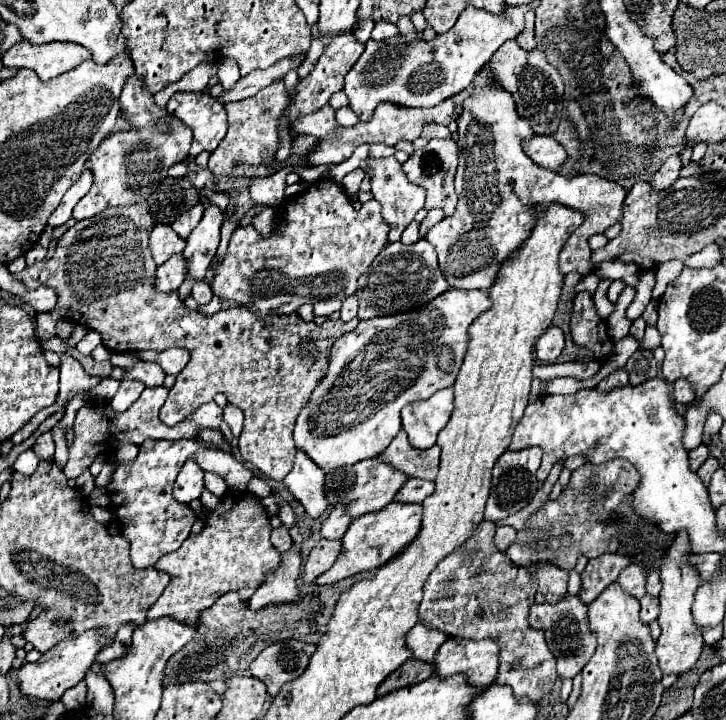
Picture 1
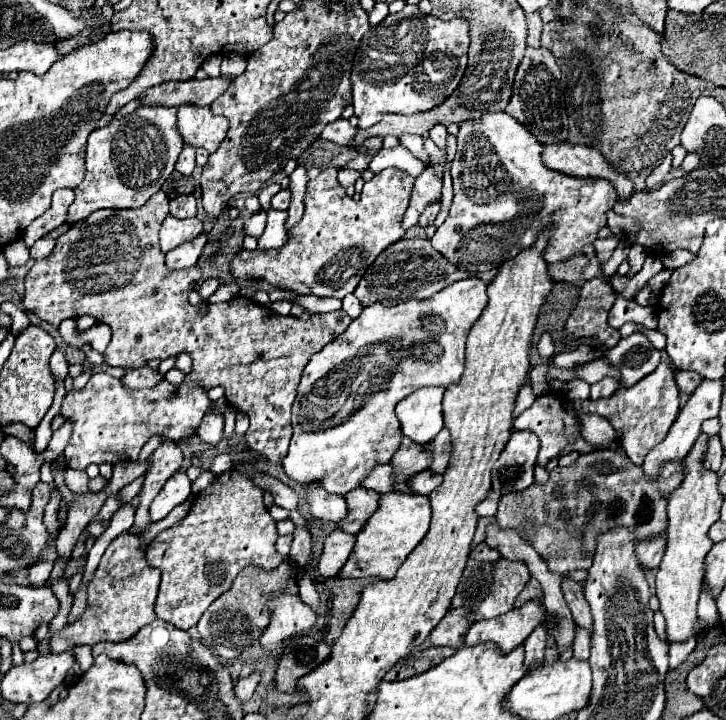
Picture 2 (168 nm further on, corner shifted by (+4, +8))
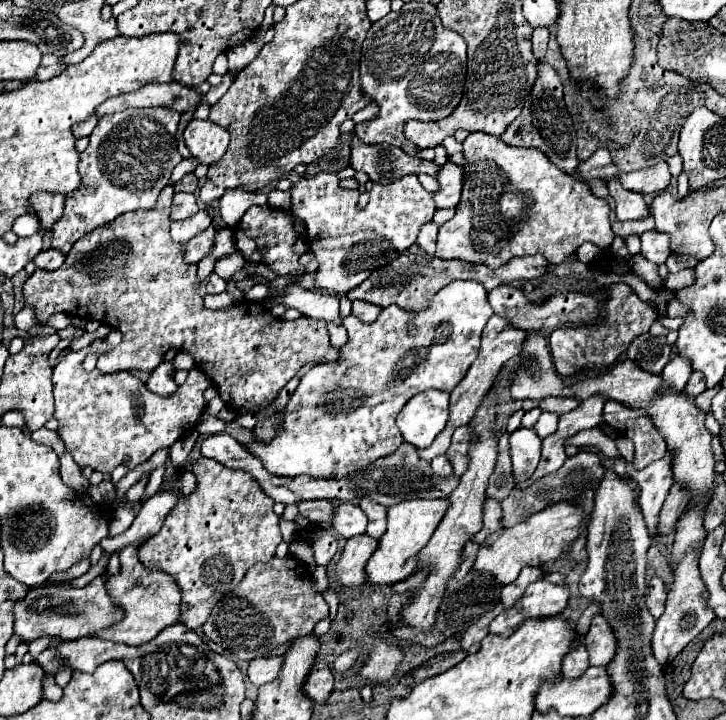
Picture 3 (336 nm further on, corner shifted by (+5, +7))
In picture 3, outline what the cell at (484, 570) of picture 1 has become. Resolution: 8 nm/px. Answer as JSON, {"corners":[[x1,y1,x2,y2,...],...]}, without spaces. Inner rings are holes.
{"corners":[[499,437,503,441,499,441,499,461,495,465,493,475,489,477,487,483,487,497,495,499,495,501,503,501,511,489,515,487,515,481,511,477,511,457,509,457,509,437]]}

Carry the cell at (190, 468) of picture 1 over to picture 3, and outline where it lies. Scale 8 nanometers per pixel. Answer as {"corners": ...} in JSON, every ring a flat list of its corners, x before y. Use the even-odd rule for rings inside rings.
{"corners":[[167,489,167,491,155,493,151,499,147,499,141,505,141,511,137,513,135,521,131,523,131,527,125,533,111,537,111,539,107,537,107,539,101,541,103,551,115,553,115,551,121,551,127,545,139,545,141,541,153,537,161,529,165,517,177,505,179,499,181,499,179,489]]}

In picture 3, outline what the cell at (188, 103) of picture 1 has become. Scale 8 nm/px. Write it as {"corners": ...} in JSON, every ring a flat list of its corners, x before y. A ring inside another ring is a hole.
{"corners":[[191,119,185,127,183,139,193,157,205,165,211,165,227,151,229,131,209,119]]}

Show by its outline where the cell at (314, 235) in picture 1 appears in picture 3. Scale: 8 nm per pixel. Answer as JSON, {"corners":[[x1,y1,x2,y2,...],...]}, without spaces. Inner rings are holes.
{"corners":[[317,173,315,177,301,179,293,185,291,191,291,213,297,215,307,231,307,247,313,253,313,259,319,263,315,271,315,287,327,293,343,295,361,285,373,269,389,263,393,257,399,257,409,245,415,243,419,227,431,221,435,205,431,195,423,189,415,175,405,175,391,183,377,183,371,189,371,199,365,209,357,207,357,191,343,189,335,173]]}

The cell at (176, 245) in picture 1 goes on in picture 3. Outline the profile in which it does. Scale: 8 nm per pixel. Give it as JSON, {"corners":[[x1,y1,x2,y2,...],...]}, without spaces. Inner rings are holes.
{"corners":[[199,211,197,215,185,219,185,221,173,221,171,223,171,239,175,243,187,243,191,237,201,233,211,225,211,217,205,211]]}

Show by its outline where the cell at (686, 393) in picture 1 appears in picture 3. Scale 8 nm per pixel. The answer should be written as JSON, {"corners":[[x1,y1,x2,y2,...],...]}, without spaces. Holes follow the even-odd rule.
{"corners":[[695,371,695,373,691,375,691,379,687,381,687,385,685,385,685,395,693,399,693,397,697,397,699,393,703,393,705,389,707,389,707,387,705,387,705,377,701,377,701,373]]}

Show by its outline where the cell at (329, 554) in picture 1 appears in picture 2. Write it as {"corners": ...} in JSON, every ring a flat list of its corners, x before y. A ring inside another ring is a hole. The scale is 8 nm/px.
{"corners":[[334,530,326,536,324,552,318,562,318,570,324,578,336,578,342,570,342,564,348,560,354,548,354,534,346,534,342,530]]}

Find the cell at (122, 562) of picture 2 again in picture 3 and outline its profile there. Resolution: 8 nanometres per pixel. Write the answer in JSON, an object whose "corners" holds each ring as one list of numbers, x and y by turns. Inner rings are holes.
{"corners":[[125,547,121,551,121,569,117,575,107,575,107,593,111,601,123,609,125,617,107,629,93,633,91,637,103,639,103,641,115,641,125,645,143,645,145,641,151,641,165,625,177,623,177,609,179,609,179,589,167,573,159,569,147,569,141,565,137,557,137,547]]}

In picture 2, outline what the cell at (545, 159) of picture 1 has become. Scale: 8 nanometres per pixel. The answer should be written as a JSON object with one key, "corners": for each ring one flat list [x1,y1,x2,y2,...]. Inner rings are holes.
{"corners":[[570,142,564,144,548,144,544,146,542,160,548,168,574,176,574,178,604,178,610,180,618,192,620,200,628,200,634,194,634,184,616,168,608,164,602,152,588,146,574,146]]}

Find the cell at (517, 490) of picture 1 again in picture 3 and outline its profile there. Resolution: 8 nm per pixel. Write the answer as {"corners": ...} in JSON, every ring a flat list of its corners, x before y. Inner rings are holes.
{"corners":[[519,427,511,433,511,461,513,461,513,479,515,483,525,483,533,469,537,467,541,455,541,439,533,429]]}

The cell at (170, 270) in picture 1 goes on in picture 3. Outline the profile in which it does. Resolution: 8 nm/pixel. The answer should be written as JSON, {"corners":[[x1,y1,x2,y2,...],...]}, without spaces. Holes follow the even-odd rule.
{"corners":[[209,227,205,231,201,231,199,235,195,235,193,239,189,239,189,243,185,245,185,261,187,263,197,263,201,257,205,257,213,245,213,235,215,235,215,229]]}

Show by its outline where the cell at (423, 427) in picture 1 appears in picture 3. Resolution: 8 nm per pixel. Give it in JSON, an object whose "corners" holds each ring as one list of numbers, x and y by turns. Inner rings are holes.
{"corners":[[429,389,417,393,397,415,397,427,403,439,415,447,429,447,445,427,449,415,449,393]]}

